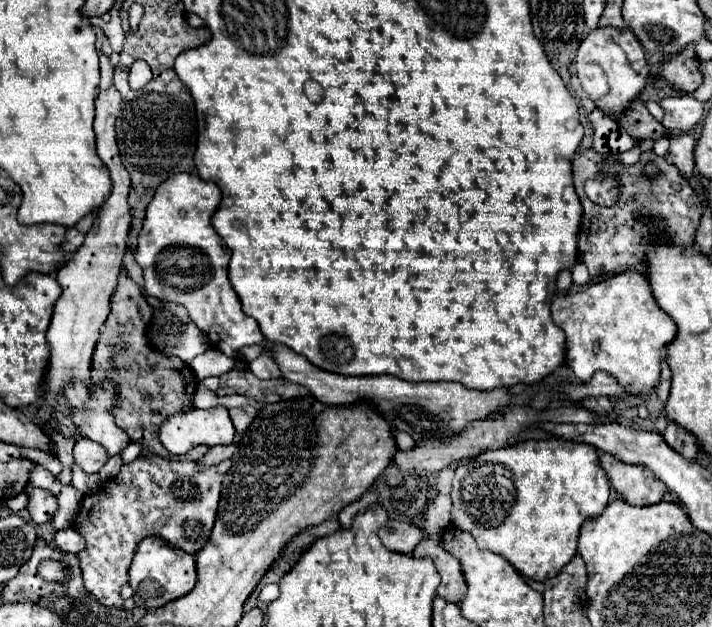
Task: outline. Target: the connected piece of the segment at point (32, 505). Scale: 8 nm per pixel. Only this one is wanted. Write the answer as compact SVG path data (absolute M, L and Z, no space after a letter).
M27 488L27 492L31 492L31 500L29 500L27 510L29 510L33 522L37 522L37 524L49 522L59 508L57 498L45 488Z

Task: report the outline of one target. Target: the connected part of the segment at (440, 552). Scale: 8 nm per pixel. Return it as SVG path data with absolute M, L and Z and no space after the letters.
M423 538L417 544L417 548L413 550L413 556L415 558L423 558L423 556L433 558L437 572L441 574L441 584L439 584L437 594L447 602L459 604L465 590L467 590L465 574L461 570L461 562L455 556L451 556L439 542L435 542L431 538Z

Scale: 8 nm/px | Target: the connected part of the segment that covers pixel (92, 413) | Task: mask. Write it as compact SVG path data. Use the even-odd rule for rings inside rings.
M109 382L99 384L95 390L89 390L89 408L71 412L73 422L81 428L81 434L99 442L109 456L117 456L129 444L129 436L119 426L115 426L115 420L109 412L115 400L113 390L115 386Z

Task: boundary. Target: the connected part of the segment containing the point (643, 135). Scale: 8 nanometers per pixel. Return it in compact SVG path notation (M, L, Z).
M635 100L629 106L629 110L625 112L625 116L621 120L621 126L635 140L659 140L659 138L665 138L665 134L667 134L667 130L661 126L661 122L657 122L649 114L649 110L645 108L645 104L641 100Z

